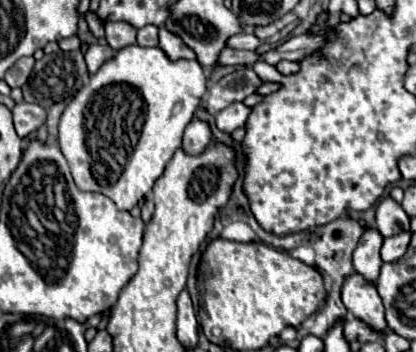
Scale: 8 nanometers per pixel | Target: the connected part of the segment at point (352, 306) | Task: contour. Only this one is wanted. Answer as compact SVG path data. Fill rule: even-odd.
M352 272L344 280L342 302L350 314L364 320L368 326L372 326L376 330L386 328L382 298L378 296L376 286L370 284L364 276L358 276L358 272Z

